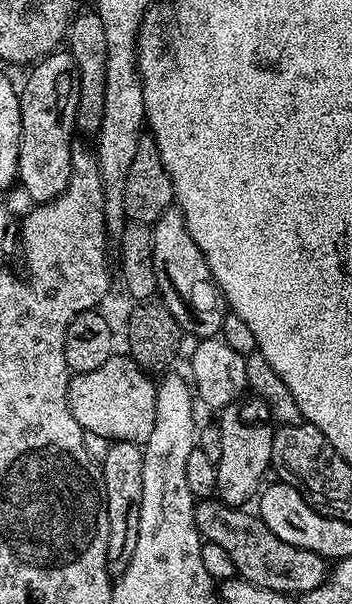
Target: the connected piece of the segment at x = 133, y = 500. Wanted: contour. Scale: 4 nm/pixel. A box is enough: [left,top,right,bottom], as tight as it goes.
[101,440,143,578]

